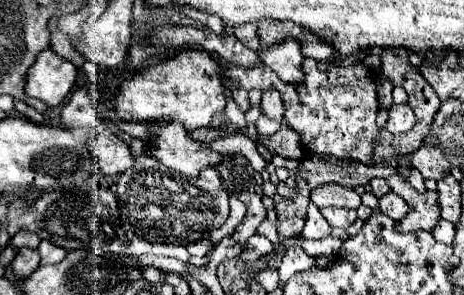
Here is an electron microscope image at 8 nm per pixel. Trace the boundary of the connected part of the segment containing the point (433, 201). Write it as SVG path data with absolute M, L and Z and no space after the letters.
M399 173L391 175L387 179L387 183L409 205L409 213L401 221L397 221L397 229L401 229L401 233L419 231L419 229L431 231L435 227L435 223L441 219L441 215L439 215L439 203L437 203L437 193L435 191L423 191L423 193L419 193Z

